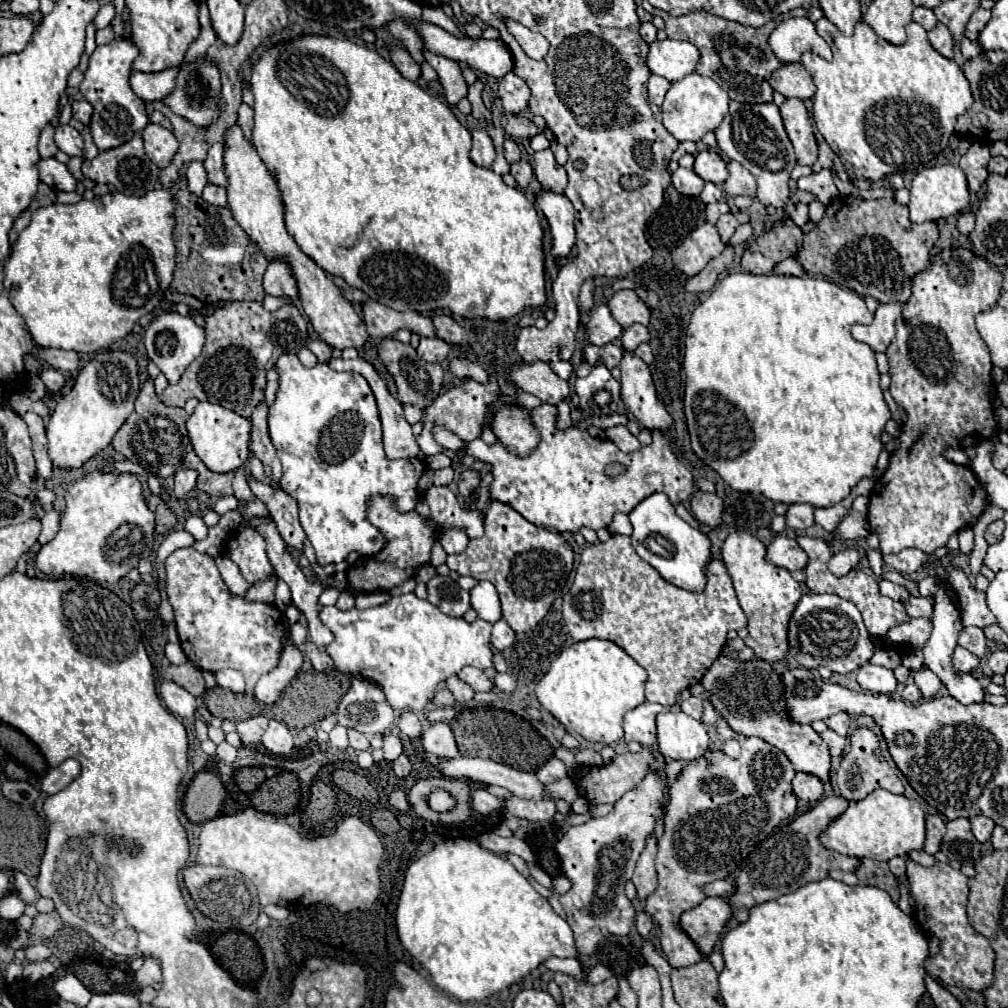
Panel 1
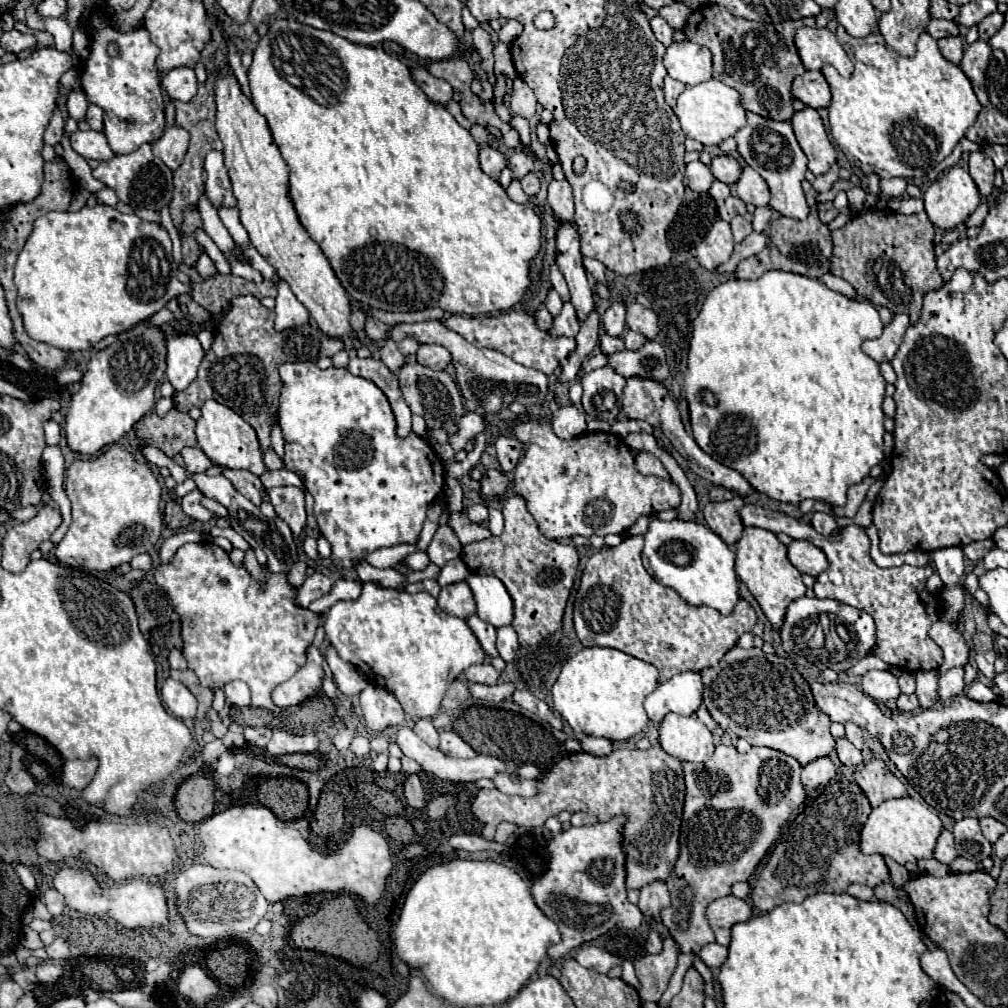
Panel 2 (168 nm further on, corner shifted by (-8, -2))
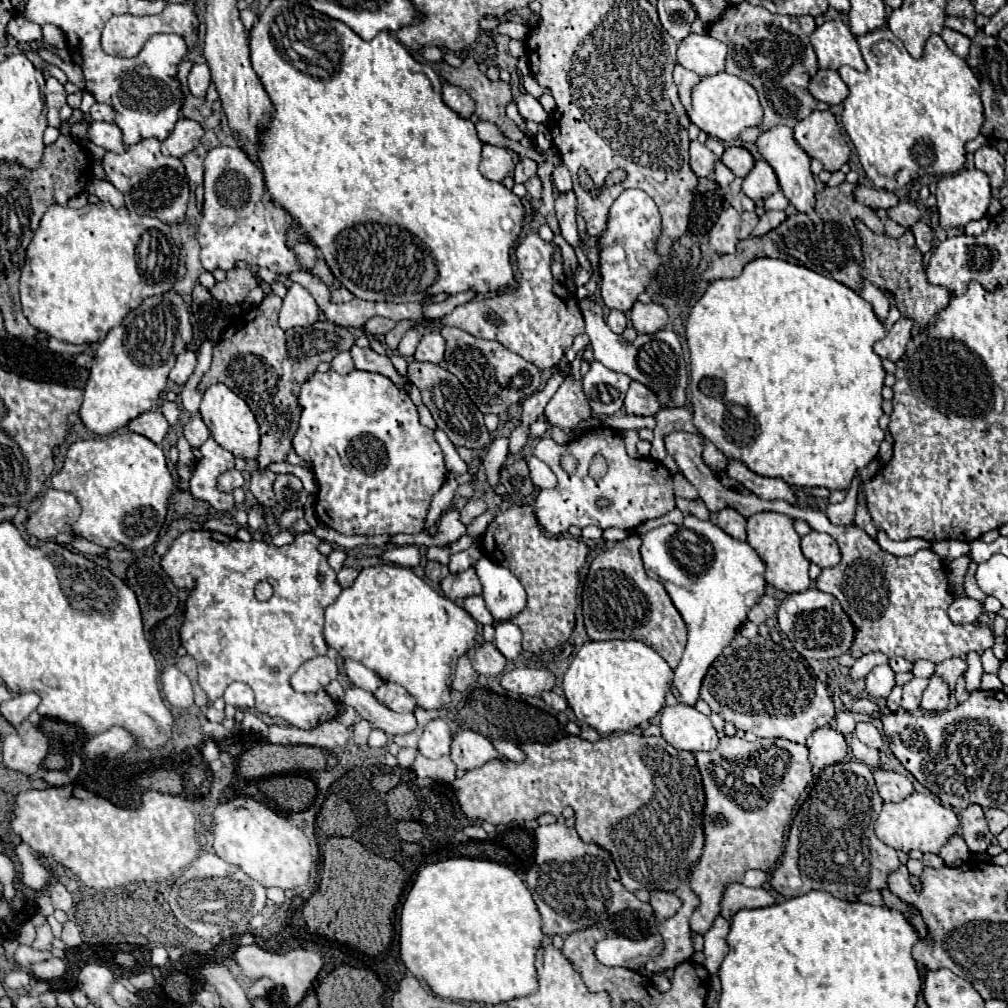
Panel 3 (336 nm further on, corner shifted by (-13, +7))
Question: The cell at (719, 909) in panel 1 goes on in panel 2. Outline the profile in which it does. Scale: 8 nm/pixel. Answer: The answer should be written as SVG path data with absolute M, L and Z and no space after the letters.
M727 895L727 897L721 897L721 899L713 901L707 907L705 915L707 915L709 927L715 933L715 941L719 945L725 945L727 947L729 945L727 935L731 933L731 927L735 923L747 921L753 915L753 911L751 911L751 907L743 899L737 899L733 895Z

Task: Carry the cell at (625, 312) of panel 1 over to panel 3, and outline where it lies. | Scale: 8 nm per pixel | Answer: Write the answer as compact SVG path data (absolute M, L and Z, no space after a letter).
M636 302L632 308L632 314L630 314L630 320L638 334L654 334L668 324L668 314L666 314L664 306L660 306L660 304Z

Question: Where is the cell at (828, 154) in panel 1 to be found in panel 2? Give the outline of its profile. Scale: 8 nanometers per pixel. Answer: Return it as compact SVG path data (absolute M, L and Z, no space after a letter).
M831 165L831 169L823 175L817 175L813 181L813 189L815 191L827 191L835 181L839 181L839 165Z

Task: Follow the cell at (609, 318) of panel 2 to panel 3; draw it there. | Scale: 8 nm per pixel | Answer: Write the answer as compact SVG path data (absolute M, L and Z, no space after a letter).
M624 190L608 210L606 230L598 236L600 248L600 294L608 308L628 312L636 296L646 290L654 280L658 266L668 264L672 258L656 252L656 242L662 236L662 216L654 200L642 190Z

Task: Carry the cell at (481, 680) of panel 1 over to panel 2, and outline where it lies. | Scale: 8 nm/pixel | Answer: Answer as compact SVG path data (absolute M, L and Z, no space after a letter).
M481 663L481 665L471 665L471 667L465 671L465 677L467 677L467 681L473 681L473 683L495 685L497 679L499 679L499 673L493 669L493 665Z

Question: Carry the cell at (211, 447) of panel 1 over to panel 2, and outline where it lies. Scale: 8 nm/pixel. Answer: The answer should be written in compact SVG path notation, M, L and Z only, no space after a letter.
M213 399L205 401L205 405L201 407L201 417L197 419L195 435L197 435L199 447L211 459L211 463L229 467L229 469L247 469L255 475L265 473L267 467L263 463L263 451L259 447L255 429L247 421L243 421L235 411L231 411L229 407L221 405Z

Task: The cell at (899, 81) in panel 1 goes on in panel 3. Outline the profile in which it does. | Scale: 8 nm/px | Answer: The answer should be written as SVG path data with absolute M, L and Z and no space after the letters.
M880 30L880 42L870 48L870 34L858 38L868 70L858 72L842 66L838 72L850 94L844 100L842 124L856 146L860 162L874 166L888 178L890 190L924 176L954 174L966 164L966 142L980 134L984 122L980 102L980 82L940 36L932 34L922 58L912 58L900 40L888 30Z

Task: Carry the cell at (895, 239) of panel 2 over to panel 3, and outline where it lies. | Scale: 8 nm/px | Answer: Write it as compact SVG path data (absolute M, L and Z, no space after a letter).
M858 222L860 238L862 238L862 254L864 254L864 278L876 284L880 290L886 290L894 294L898 310L902 312L904 318L914 320L920 328L926 328L928 322L948 306L950 302L950 292L942 286L932 286L926 280L926 272L922 266L922 254L914 244L912 232L904 232L900 238L890 238L890 236L878 236L870 232L862 222Z

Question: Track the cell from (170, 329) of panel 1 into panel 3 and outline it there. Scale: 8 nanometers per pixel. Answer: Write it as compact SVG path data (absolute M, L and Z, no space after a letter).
M186 350L186 352L182 352L180 356L178 356L178 360L176 360L176 366L170 370L170 380L174 382L174 384L186 384L186 380L190 378L190 374L194 372L194 366L196 366L196 354L194 352L190 352L190 350Z

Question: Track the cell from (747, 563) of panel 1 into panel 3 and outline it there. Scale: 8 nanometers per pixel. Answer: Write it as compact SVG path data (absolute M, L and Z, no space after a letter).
M760 512L748 518L748 544L762 556L766 564L766 580L770 586L784 590L786 594L808 590L808 566L810 562L800 550L800 536L794 530L794 520L778 512Z

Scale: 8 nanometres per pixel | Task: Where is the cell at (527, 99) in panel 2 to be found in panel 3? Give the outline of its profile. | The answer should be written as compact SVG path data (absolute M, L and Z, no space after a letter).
M522 94L518 100L516 100L516 106L518 106L518 112L524 120L532 120L532 122L542 122L546 124L548 122L548 114L544 112L544 108L540 106L540 102L530 96L530 94Z

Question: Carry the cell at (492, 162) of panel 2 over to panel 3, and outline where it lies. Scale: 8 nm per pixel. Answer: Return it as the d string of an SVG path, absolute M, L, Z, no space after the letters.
M486 144L482 150L482 162L480 162L480 172L494 182L502 182L508 174L514 170L514 160L506 148L500 146L490 146Z

